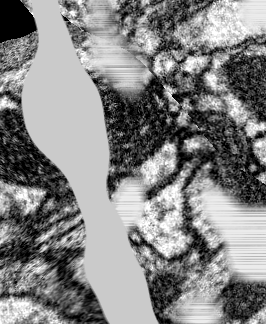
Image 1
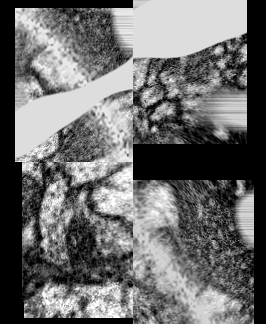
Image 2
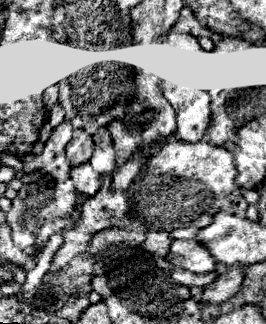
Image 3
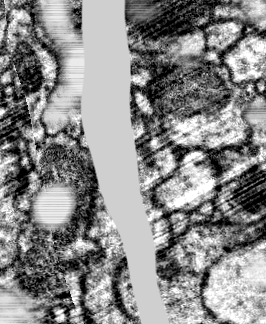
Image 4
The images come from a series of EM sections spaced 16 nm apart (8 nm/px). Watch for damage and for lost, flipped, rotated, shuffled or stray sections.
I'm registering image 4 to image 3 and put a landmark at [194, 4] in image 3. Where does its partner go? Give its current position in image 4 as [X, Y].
[184, 242]

